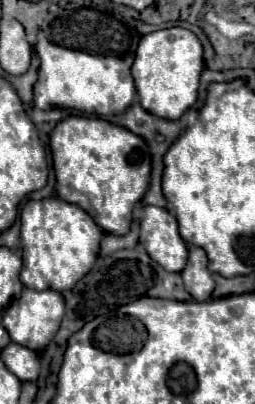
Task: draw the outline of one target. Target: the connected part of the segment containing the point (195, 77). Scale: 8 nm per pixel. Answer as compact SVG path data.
M169 28L141 38L135 64L131 68L141 106L167 120L179 120L183 112L197 102L199 78L203 72L203 46L191 30Z

